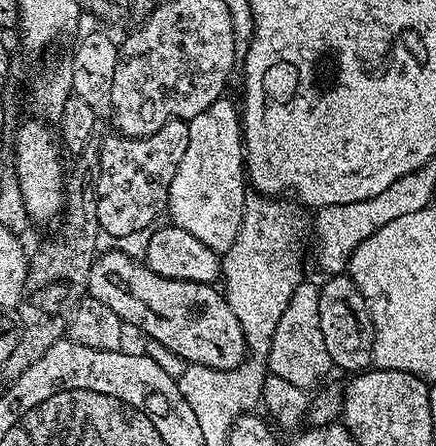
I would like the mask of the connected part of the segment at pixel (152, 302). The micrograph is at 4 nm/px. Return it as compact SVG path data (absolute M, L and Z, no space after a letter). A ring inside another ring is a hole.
M117 247L103 252L94 258L94 266L90 269L89 296L107 304L127 326L135 325L151 341L158 341L168 347L176 356L192 365L203 365L213 369L234 369L246 358L246 340L242 324L232 315L232 307L228 307L225 296L214 290L213 284L205 285L195 281L180 279L164 279L156 275L137 257L129 257Z

